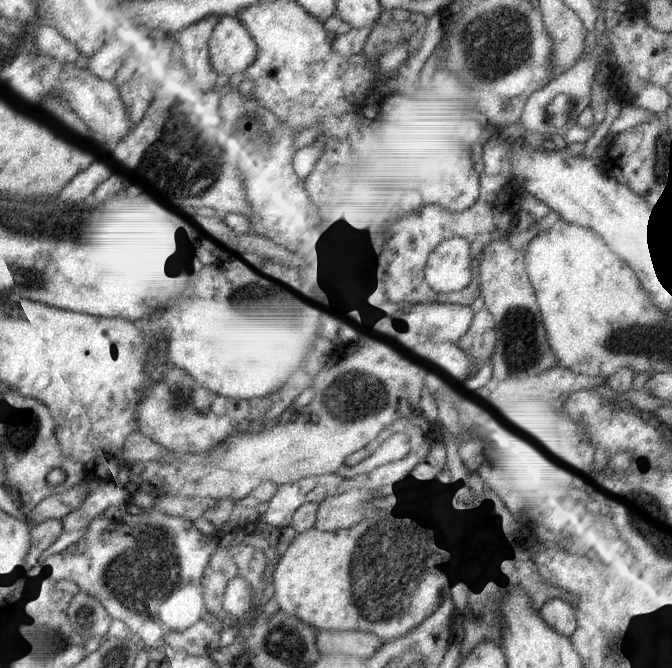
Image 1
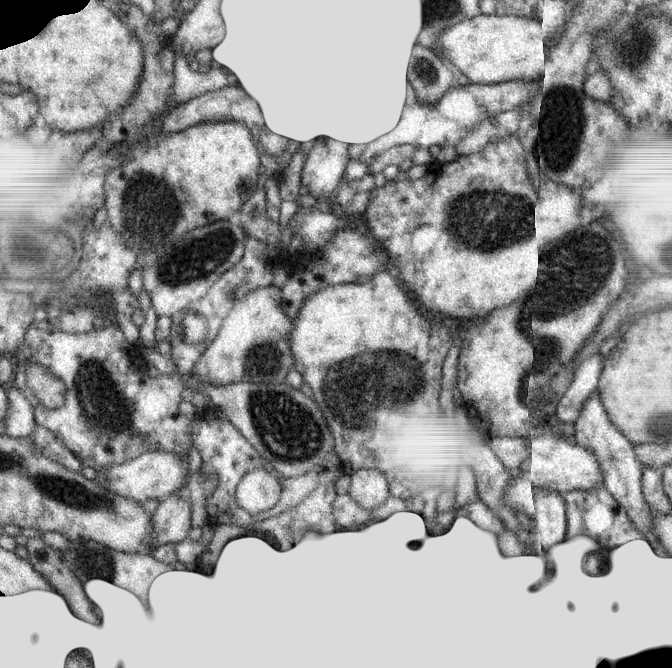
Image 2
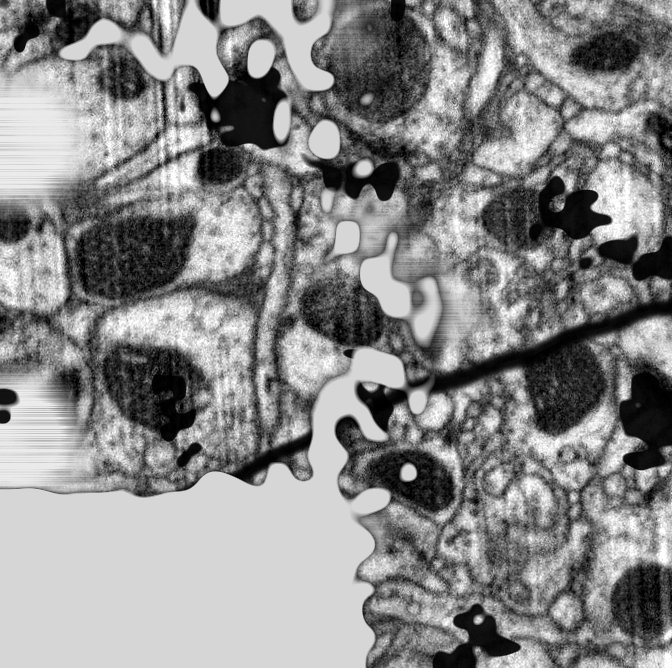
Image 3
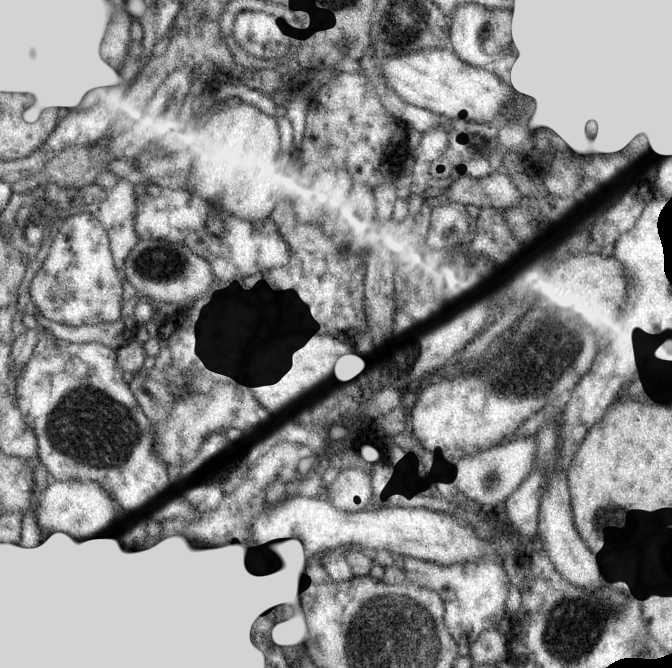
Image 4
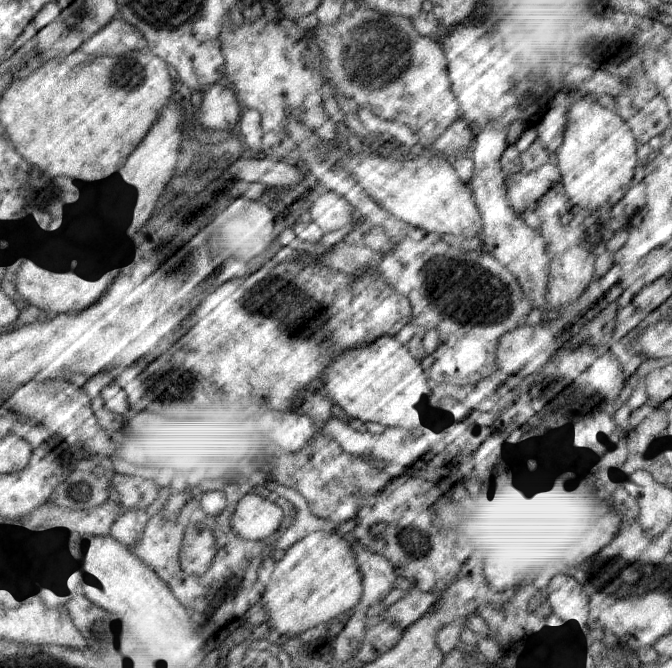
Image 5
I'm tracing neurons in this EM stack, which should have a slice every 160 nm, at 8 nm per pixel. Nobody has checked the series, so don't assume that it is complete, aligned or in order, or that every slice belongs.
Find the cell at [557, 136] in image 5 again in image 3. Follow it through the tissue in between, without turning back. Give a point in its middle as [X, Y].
[646, 122]

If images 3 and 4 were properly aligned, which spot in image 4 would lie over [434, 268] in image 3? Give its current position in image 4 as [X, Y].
[257, 473]

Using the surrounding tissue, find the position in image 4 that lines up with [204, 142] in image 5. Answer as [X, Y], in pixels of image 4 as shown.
[510, 492]

